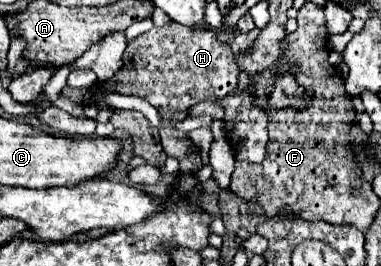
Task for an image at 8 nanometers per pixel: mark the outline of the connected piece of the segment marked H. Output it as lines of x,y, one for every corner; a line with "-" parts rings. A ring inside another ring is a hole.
169,24
165,28
151,28
149,32
131,40
123,52
123,66
111,80
101,82
103,92
133,94
145,98
159,110
163,118
161,146
167,156
183,160
187,152
187,134
175,130
175,122
181,122
189,114
189,108
203,101
221,100
235,90
239,66
227,43
220,42
210,30
191,30
181,24

